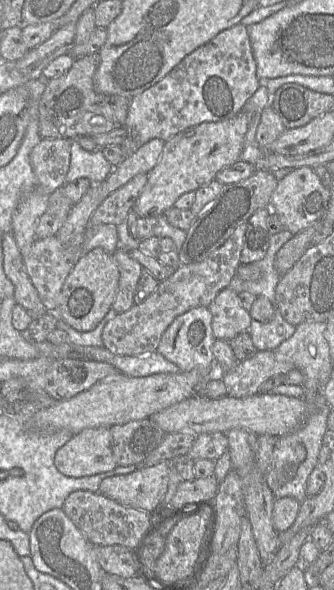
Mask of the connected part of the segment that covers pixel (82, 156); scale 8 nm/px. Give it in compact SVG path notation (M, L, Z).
M73 139L70 167L66 176L67 183L74 182L79 178L88 178L92 184L102 183L112 172L113 168L101 150L86 151L77 139Z

